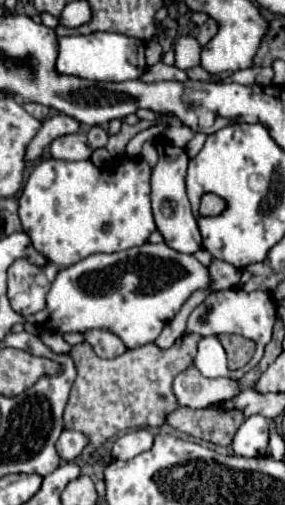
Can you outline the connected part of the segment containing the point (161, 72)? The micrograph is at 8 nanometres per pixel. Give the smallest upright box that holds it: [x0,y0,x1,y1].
[142,62,188,82]

